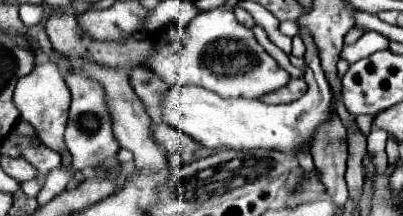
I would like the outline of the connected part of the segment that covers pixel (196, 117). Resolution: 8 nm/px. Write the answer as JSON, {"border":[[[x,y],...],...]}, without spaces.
{"border":[[[301,27],[299,37],[303,39],[303,43],[307,47],[307,53],[305,53],[303,59],[305,59],[305,81],[309,83],[309,89],[301,99],[297,99],[293,103],[267,105],[259,99],[223,99],[217,93],[213,93],[209,89],[203,89],[203,87],[197,87],[197,85],[173,85],[173,87],[169,87],[165,99],[161,101],[161,119],[163,119],[163,123],[175,127],[183,135],[189,135],[203,149],[211,149],[211,147],[217,147],[217,145],[229,145],[233,149],[257,149],[257,147],[261,147],[261,149],[295,151],[305,141],[311,141],[317,127],[325,119],[329,119],[329,103],[333,99],[333,93],[331,93],[329,83],[327,83],[327,79],[323,75],[323,69],[319,65],[319,51],[317,51],[317,45],[313,41],[311,31]]]}

